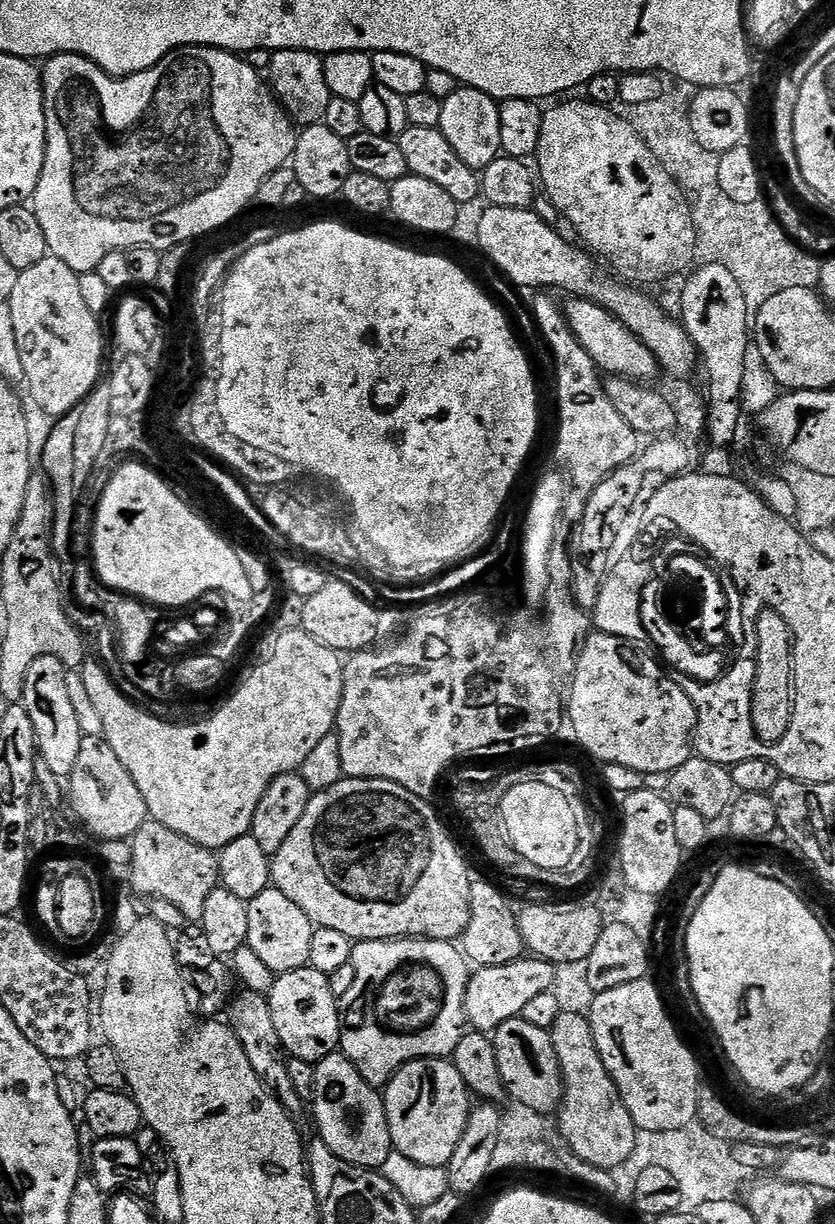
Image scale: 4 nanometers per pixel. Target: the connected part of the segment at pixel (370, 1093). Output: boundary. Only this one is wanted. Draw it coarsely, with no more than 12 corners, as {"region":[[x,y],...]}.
{"region":[[339,1050],[315,1065],[310,1108],[342,1162],[383,1169],[383,1095]]}

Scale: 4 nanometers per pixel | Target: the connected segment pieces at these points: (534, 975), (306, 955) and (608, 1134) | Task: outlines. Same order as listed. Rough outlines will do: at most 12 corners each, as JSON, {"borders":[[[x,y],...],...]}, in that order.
{"borders":[[[521,958],[477,967],[464,1015],[495,1033],[552,991],[557,965]],[[271,886],[247,901],[246,947],[277,974],[309,967],[312,920]],[[591,1019],[550,1031],[564,1075],[560,1134],[619,1169],[637,1126],[598,1054]]]}

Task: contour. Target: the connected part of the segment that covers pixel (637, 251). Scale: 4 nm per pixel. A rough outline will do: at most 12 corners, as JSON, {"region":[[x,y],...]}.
{"region":[[544,113],[543,195],[625,281],[684,273],[693,230],[634,126]]}

